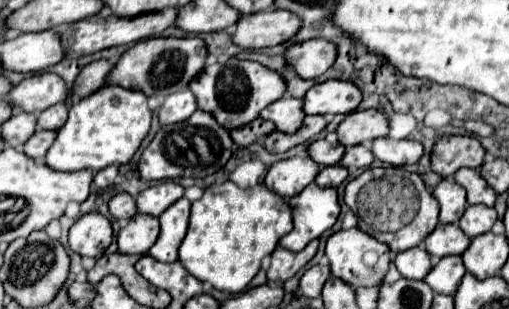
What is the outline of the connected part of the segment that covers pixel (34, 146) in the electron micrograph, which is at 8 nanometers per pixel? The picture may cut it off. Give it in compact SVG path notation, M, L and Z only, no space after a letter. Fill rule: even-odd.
M36 131L32 139L24 145L24 153L30 155L32 159L42 159L46 157L46 151L52 147L56 139L56 131Z

